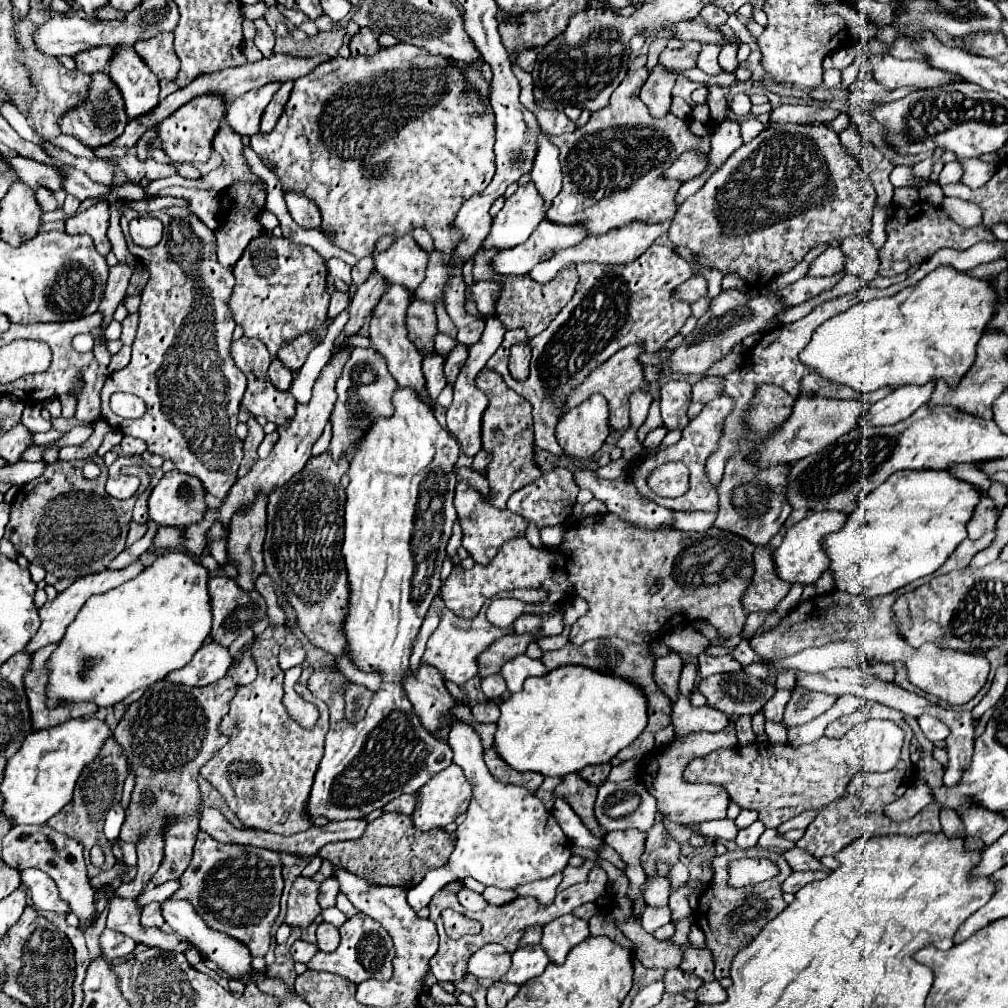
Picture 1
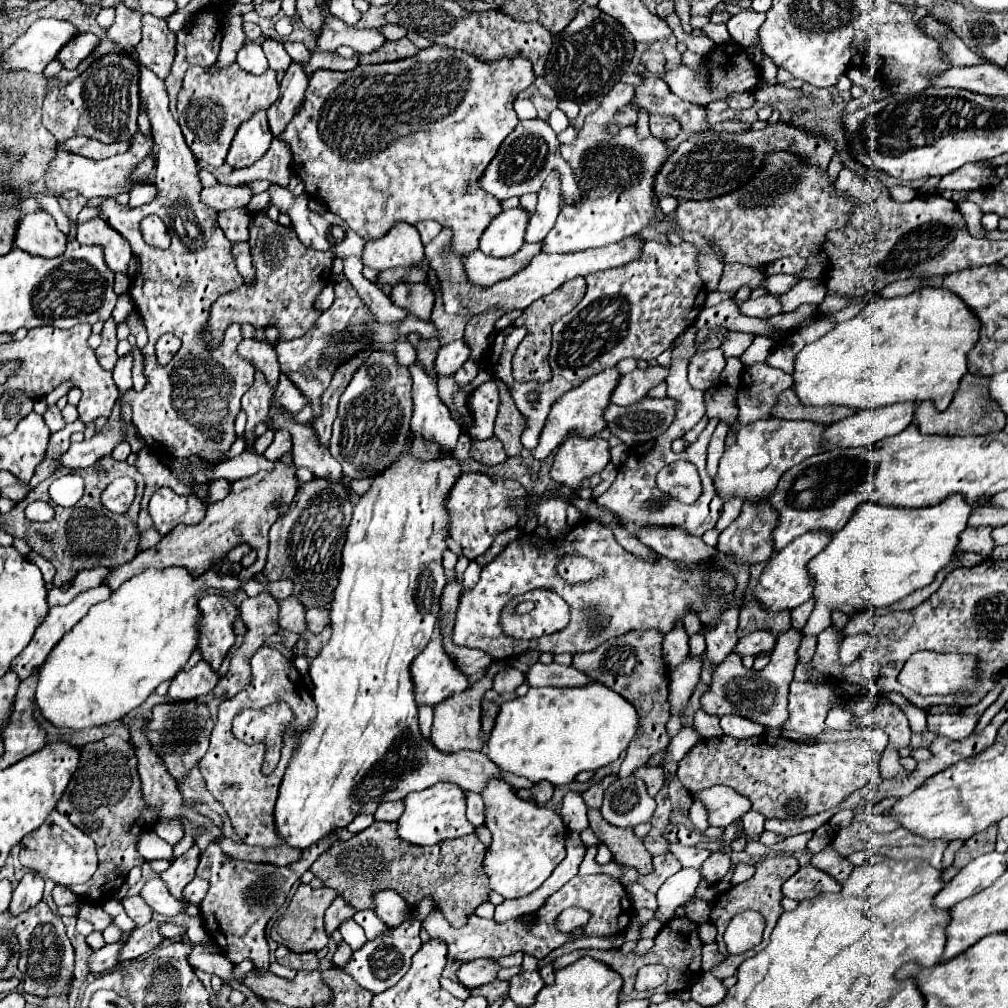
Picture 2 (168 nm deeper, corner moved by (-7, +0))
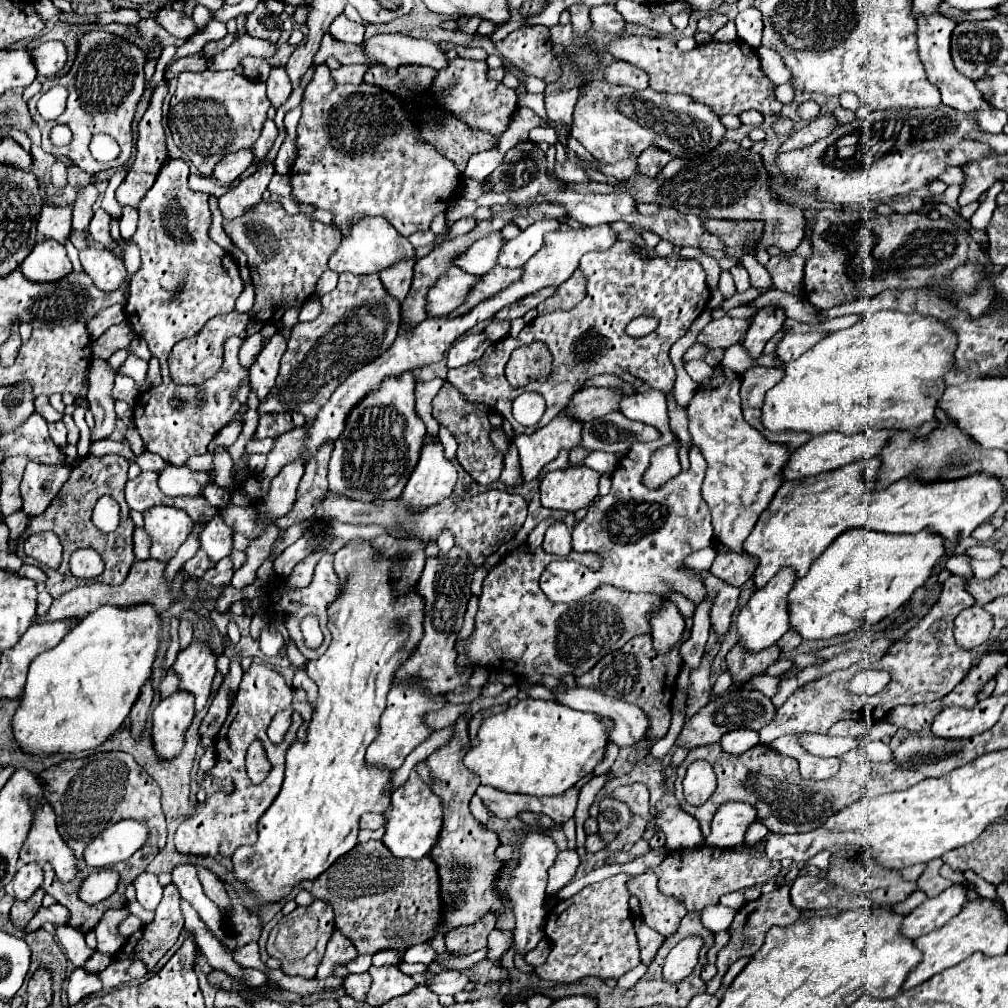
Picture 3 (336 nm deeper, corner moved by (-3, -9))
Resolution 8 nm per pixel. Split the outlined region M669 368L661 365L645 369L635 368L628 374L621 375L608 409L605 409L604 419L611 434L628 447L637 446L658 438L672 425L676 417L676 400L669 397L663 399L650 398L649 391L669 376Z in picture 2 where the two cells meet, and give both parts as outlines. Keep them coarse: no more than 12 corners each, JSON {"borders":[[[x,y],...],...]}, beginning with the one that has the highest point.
{"borders":[[[661,365],[621,375],[610,403],[630,406],[669,376]],[[646,396],[610,403],[604,419],[628,447],[658,438],[676,400]]]}

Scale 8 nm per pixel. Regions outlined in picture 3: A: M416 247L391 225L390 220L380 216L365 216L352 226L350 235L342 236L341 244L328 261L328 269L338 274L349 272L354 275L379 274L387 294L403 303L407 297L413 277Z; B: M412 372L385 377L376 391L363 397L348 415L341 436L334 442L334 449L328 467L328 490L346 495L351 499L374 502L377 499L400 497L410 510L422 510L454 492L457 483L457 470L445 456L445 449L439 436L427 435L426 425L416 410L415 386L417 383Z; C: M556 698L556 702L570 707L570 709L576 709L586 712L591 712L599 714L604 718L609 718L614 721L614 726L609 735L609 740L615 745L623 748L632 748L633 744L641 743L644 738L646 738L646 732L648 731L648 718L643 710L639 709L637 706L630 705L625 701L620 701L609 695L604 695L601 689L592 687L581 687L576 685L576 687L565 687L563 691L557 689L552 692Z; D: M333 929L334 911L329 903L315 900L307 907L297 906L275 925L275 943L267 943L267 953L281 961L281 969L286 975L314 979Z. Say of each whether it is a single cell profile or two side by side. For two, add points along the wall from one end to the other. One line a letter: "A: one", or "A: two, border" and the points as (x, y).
A: two, border (413, 261), (398, 262), (382, 270), (379, 274)
B: two, border (426, 434), (421, 438), (417, 460), (404, 484), (401, 495)
C: one
D: one

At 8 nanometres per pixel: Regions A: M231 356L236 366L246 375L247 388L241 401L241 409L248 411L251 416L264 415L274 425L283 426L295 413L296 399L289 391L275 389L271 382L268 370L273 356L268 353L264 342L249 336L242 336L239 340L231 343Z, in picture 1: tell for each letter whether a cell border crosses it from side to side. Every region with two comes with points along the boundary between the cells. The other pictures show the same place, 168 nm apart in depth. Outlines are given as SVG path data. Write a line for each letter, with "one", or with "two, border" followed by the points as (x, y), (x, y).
A: one

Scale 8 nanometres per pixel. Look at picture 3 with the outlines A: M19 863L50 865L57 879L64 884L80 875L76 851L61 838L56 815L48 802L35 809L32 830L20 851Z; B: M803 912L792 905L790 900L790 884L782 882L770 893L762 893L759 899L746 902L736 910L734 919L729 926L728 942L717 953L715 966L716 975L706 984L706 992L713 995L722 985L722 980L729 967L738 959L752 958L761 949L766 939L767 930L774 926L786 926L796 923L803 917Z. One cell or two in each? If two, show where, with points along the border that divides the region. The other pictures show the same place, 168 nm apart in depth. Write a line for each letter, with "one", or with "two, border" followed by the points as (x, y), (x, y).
A: one
B: one

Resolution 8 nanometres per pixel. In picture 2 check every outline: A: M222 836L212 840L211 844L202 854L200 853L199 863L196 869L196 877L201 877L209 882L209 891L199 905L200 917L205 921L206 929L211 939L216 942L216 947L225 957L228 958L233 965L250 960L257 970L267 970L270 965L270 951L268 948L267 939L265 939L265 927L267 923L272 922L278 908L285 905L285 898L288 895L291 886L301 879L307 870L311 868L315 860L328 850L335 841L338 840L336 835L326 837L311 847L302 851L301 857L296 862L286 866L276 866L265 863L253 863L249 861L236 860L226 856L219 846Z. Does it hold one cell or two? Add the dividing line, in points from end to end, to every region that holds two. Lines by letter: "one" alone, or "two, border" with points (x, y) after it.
A: one

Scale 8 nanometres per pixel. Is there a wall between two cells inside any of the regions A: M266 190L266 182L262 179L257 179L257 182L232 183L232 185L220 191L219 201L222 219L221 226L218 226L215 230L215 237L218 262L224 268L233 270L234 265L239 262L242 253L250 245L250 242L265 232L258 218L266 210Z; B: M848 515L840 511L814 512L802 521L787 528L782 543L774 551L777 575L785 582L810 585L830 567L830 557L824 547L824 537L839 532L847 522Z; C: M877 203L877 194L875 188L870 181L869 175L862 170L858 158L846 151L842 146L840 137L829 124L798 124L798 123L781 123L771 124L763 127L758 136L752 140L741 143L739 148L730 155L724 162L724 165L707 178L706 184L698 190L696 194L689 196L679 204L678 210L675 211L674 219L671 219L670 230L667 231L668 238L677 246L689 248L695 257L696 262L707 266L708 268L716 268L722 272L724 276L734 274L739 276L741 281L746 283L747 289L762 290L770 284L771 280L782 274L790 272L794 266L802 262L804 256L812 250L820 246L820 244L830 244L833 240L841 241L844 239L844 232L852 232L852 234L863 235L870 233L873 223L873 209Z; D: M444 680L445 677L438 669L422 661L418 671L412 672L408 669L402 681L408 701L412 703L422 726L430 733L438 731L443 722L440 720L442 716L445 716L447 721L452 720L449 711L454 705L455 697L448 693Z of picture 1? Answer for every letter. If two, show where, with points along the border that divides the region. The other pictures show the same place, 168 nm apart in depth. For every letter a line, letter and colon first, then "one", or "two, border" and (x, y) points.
A: one
B: one
C: one
D: one

